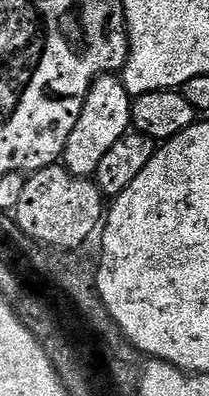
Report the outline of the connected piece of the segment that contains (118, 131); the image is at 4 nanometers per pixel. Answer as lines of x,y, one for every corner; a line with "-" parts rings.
106,75
93,80
91,91
87,91
87,99
83,103
83,111
79,111
79,123
75,123
71,135
67,135
67,147
63,164
76,177
92,178
96,174
103,155
119,143
133,124
133,98
129,96
127,87
120,76

